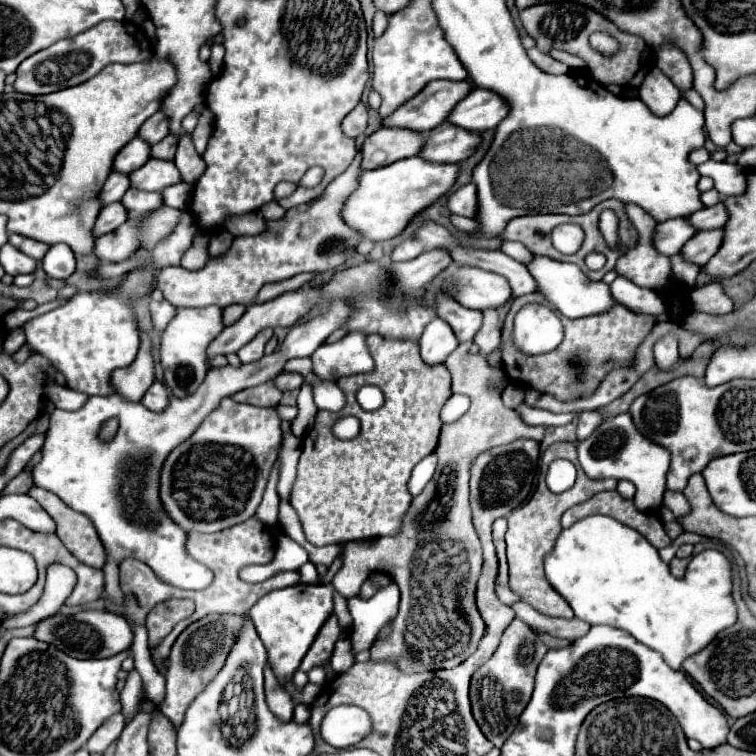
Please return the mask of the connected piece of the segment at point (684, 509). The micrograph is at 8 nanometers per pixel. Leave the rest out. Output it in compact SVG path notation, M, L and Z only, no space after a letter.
M665 492L663 498L663 506L667 506L671 512L677 512L677 518L689 514L689 502L685 500L685 496L681 492Z

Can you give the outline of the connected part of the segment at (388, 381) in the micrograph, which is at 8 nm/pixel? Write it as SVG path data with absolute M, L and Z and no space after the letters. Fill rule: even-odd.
M369 334L367 344L375 360L375 370L339 378L337 384L341 382L341 390L347 396L347 408L337 414L317 412L313 428L302 440L291 506L301 520L305 538L313 546L397 536L401 532L403 516L413 502L411 492L405 488L407 480L413 466L435 451L443 424L440 412L451 396L447 366L425 364L419 356L419 342L385 340L383 336ZM365 384L375 384L383 390L383 408L375 412L359 408L356 394ZM343 416L359 419L360 432L353 440L339 440L331 432L333 424Z

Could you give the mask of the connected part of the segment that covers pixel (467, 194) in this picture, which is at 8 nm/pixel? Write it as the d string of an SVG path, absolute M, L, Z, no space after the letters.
M471 182L463 188L459 188L451 198L449 198L449 210L459 216L475 218L477 216L477 186Z

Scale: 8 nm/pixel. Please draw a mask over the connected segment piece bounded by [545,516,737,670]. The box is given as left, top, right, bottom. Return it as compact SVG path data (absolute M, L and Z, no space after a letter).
M589 516L563 530L555 548L545 556L545 576L569 602L577 618L589 624L609 624L629 632L641 644L661 652L673 670L681 670L685 658L701 652L705 644L713 642L721 630L733 626L737 620L737 606L731 596L731 562L719 550L699 552L697 558L691 558L685 576L673 578L669 566L659 558L657 548L651 546L639 532L611 516Z

